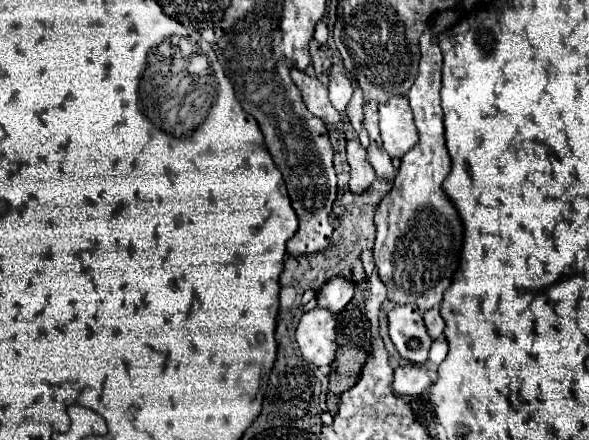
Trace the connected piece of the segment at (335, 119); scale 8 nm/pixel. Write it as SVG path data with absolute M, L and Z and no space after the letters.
M293 68L291 72L295 86L299 88L305 106L313 116L325 122L327 128L335 126L341 122L341 114L333 108L333 104L327 98L327 86L323 86L315 76L307 76L305 72L299 72Z

